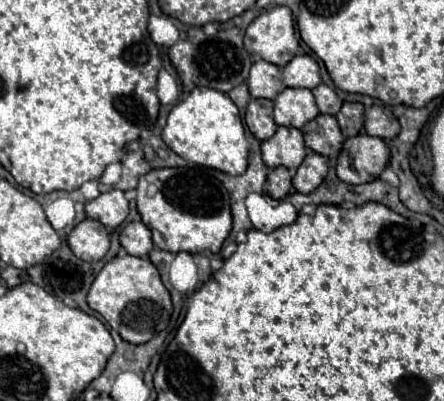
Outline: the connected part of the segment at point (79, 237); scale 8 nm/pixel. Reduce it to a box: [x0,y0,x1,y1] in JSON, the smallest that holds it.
[67,218,109,262]

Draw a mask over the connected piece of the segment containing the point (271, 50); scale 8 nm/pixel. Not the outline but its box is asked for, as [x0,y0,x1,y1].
[245,6,297,68]

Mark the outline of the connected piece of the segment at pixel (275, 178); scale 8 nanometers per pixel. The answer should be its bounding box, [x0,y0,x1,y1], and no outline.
[267,166,291,200]

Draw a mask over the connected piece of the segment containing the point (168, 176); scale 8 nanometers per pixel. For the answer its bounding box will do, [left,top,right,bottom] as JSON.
[137,166,231,254]

